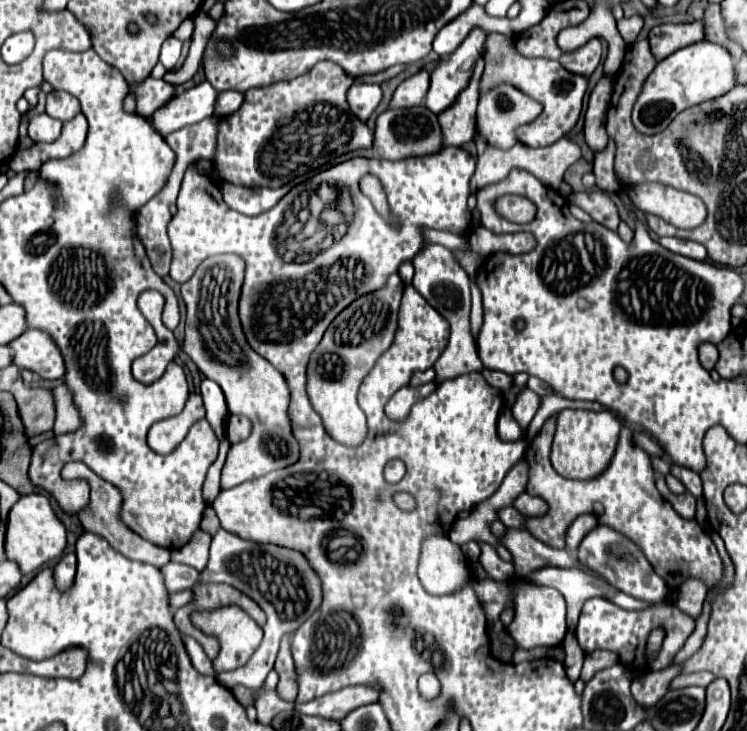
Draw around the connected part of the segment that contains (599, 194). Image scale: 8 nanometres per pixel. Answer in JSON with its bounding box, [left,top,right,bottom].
[568,191,620,231]

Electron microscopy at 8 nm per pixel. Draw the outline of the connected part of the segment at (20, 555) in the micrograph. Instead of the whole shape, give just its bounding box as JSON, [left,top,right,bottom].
[4,493,66,575]

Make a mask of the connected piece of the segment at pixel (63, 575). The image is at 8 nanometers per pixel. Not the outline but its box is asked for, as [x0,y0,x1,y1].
[54,553,76,589]

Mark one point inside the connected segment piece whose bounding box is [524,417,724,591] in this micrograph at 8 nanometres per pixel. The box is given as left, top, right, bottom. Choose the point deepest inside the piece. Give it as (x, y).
(624, 497)

